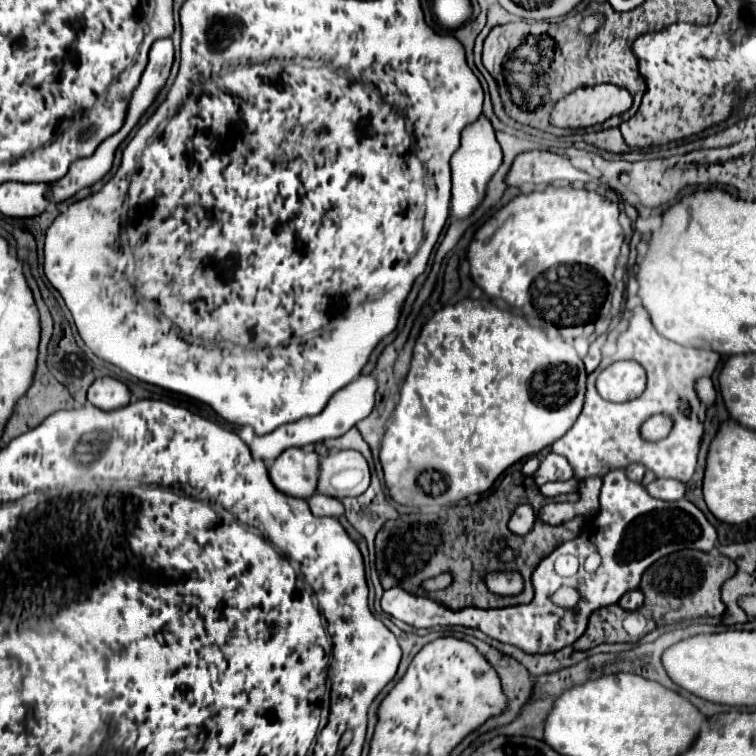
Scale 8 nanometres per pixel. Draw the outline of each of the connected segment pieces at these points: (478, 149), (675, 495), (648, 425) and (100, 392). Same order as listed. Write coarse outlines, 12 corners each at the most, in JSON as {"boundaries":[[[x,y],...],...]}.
{"boundaries":[[[484,114],[450,160],[454,218],[482,202],[502,162]],[[654,480],[646,486],[658,500],[684,498],[680,480]],[[652,416],[642,426],[644,440],[662,440],[670,434],[668,416]],[[104,376],[90,386],[88,400],[102,410],[130,402],[120,380]]]}

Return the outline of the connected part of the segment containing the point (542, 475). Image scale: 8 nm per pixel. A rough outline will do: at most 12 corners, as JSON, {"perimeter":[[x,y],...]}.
{"perimeter":[[550,452],[534,474],[538,486],[544,482],[566,482],[574,470],[564,456]]}

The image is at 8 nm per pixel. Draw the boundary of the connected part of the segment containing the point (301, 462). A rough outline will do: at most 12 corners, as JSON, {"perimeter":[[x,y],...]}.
{"perimeter":[[288,448],[270,464],[274,486],[308,500],[320,472],[316,452]]}

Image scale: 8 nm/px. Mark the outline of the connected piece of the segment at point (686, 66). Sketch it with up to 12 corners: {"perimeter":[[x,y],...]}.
{"perimeter":[[708,24],[634,42],[646,92],[620,128],[660,146],[716,126],[696,90]]}

